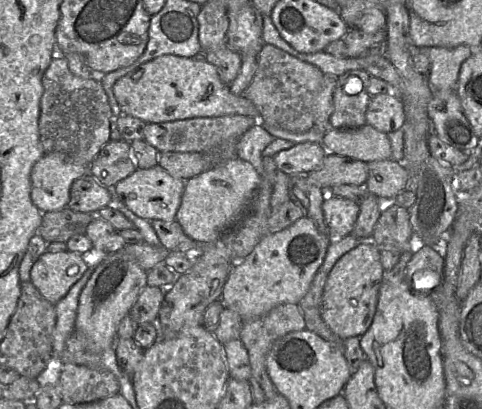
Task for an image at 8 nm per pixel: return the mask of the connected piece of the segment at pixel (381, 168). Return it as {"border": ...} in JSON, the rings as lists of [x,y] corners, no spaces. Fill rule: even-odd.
{"border":[[[392,159],[369,162],[365,183],[370,194],[383,201],[392,201],[401,191],[407,190],[408,171]]]}

